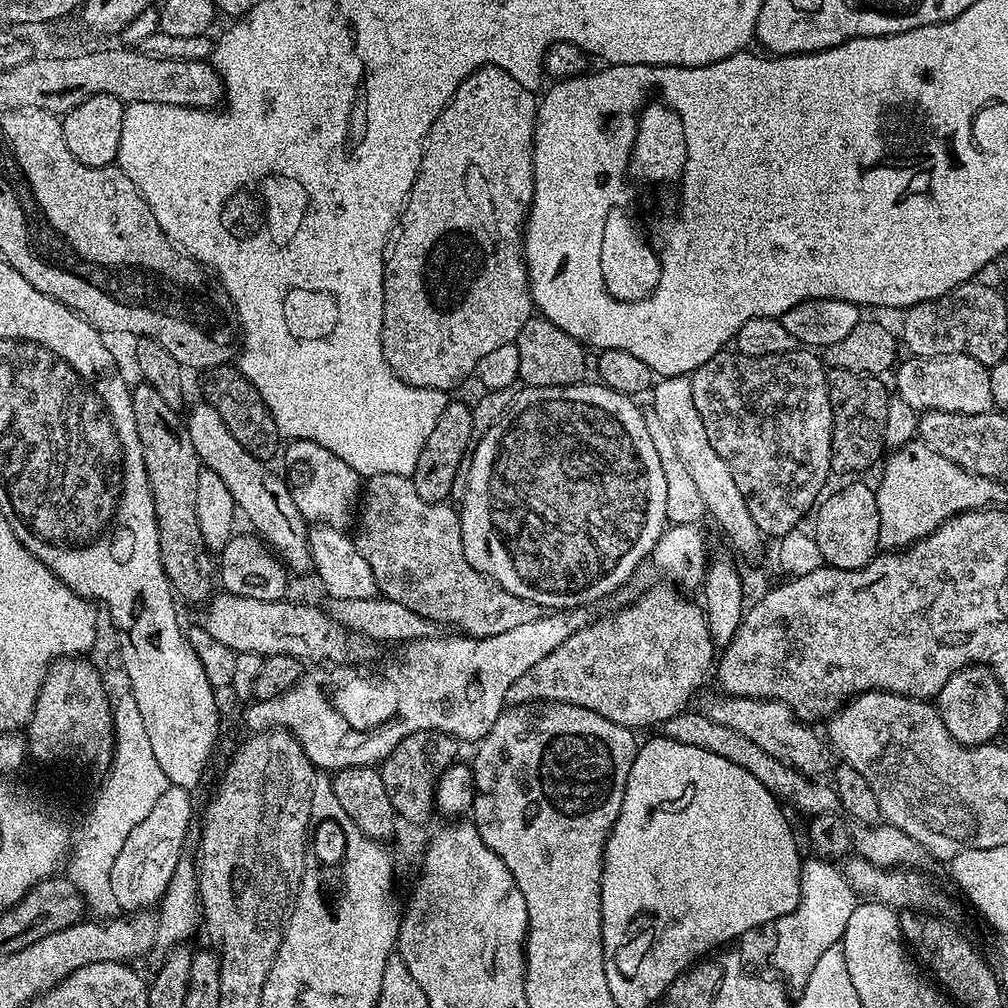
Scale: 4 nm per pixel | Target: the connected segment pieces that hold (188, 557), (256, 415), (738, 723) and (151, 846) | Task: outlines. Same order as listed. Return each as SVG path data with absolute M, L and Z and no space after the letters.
M140 382L131 389L132 405L134 406L134 426L138 426L138 438L142 442L142 458L148 475L148 485L152 491L152 502L158 530L160 531L160 557L168 583L172 585L173 593L181 601L189 600L196 604L207 601L213 595L214 589L214 560L206 551L202 532L199 530L198 515L195 514L195 491L198 487L198 478L202 465L194 446L190 442L185 421L176 417L177 409L154 390L154 386Z
M231 363L219 364L217 368L207 369L203 376L203 399L214 406L214 410L218 410L218 418L226 422L226 430L230 430L230 434L234 434L234 438L238 438L238 442L242 442L248 452L255 452L261 458L269 458L275 452L277 455L282 444L280 431L276 428L266 402L262 402L258 390L254 390L254 386L243 376L239 367Z
M715 694L702 706L705 716L722 726L730 726L754 742L754 746L762 746L766 754L774 754L783 764L796 768L803 776L813 778L823 777L823 772L828 768L828 756L824 753L826 744L811 732L809 725L800 720L784 704L777 700L755 700L745 696L726 696Z
M169 786L166 794L158 798L154 810L150 810L150 814L146 814L134 830L130 830L110 872L110 890L116 899L117 909L128 914L143 912L157 905L164 897L170 878L174 878L174 870L186 852L184 839L192 824L192 796L189 789Z

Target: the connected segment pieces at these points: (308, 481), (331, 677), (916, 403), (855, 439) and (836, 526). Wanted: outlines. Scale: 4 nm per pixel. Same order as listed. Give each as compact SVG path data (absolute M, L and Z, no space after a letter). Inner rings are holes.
M289 440L283 445L284 468L288 471L286 483L294 498L294 506L303 514L309 525L328 524L331 528L343 529L348 519L354 516L354 509L362 496L362 477L338 454L318 446L309 440ZM352 516L352 517L351 517Z
M587 607L569 608L567 610L552 610L547 614L541 615L539 620L534 622L526 622L523 626L517 626L515 630L510 630L506 634L494 634L493 636L465 636L463 634L448 634L452 636L443 636L437 634L435 636L427 636L421 640L409 640L399 649L396 660L388 660L384 664L384 676L375 676L372 672L359 672L359 667L349 666L344 662L336 662L331 666L316 666L311 670L305 671L300 677L300 681L290 690L286 690L282 694L278 694L269 700L256 700L249 703L248 709L244 712L244 724L248 727L249 733L265 732L268 728L283 728L286 732L291 732L295 736L301 748L303 748L306 758L312 763L313 769L332 768L331 770L339 770L342 768L370 768L379 765L394 750L394 746L398 746L398 742L402 742L402 738L406 738L415 732L422 730L434 730L435 732L445 732L446 735L455 738L457 741L472 740L478 742L488 733L490 726L494 726L494 722L498 722L500 713L506 707L506 690L510 690L513 682L518 682L518 678L522 678L522 674L526 674L526 670L530 670L530 666L534 666L534 662L542 662L542 658L546 658L546 654L550 654L550 650L556 650L562 642L566 642L566 638L570 638L570 634L574 634L579 628L588 625L590 613Z
M962 354L930 357L912 356L907 359L901 359L895 369L897 372L894 392L917 414L933 412L934 410L957 412L958 414L982 414L993 411L989 365Z
M831 369L828 372L828 393L832 407L832 471L864 472L871 464L879 465L885 455L883 434L886 433L887 402L890 388L884 385L885 381L878 376L863 376L854 374L850 370Z
M848 484L833 496L825 495L815 509L816 528L814 535L818 550L822 550L825 565L830 568L854 570L865 568L878 555L878 502L873 485Z

